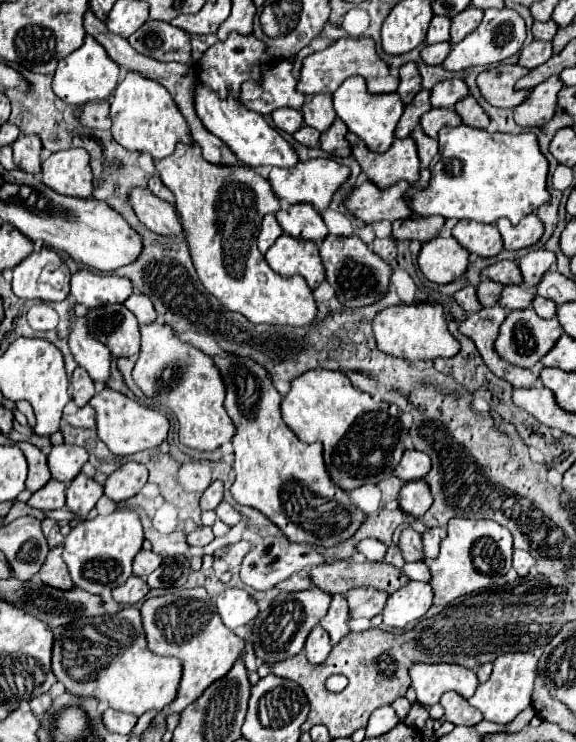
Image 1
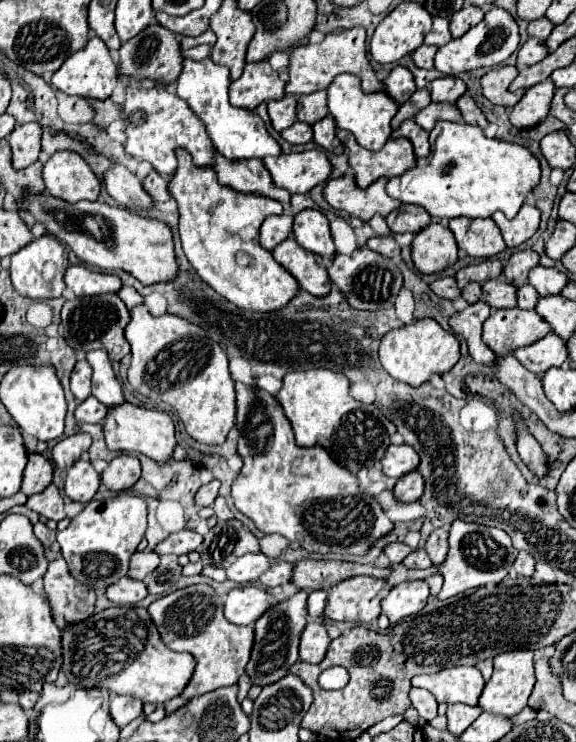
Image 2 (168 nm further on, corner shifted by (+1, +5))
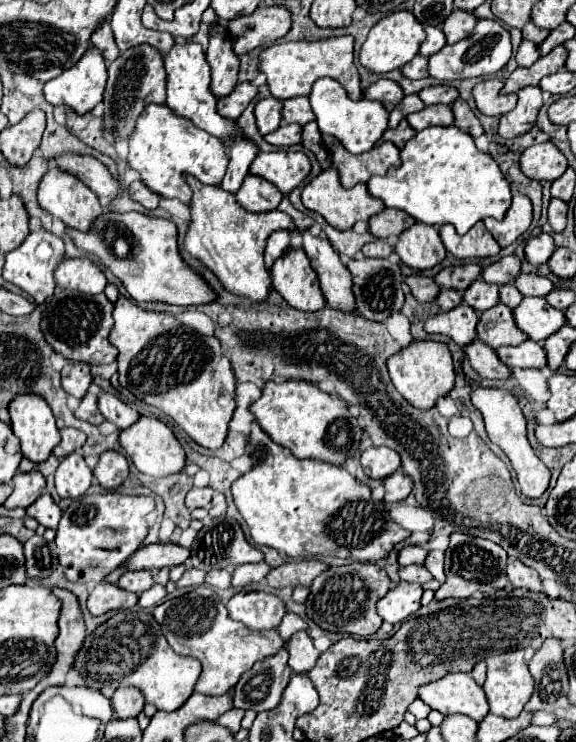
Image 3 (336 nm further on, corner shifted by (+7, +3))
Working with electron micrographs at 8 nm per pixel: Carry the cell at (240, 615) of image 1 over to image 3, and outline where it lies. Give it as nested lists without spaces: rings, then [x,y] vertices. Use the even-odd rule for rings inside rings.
[[[237,592],[227,604],[229,616],[237,622],[243,622],[251,630],[269,630],[277,628],[287,614],[285,604],[275,594],[267,592]]]

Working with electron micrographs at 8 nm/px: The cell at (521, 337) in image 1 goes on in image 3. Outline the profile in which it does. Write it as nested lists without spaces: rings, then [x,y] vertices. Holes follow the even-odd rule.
[[[501,302],[491,310],[485,310],[477,322],[477,338],[491,348],[499,346],[517,346],[523,340],[523,332],[515,326],[515,318],[511,318],[511,310]]]

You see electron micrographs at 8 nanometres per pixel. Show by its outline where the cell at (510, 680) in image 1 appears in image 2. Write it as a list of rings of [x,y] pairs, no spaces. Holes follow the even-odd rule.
[[[509,650],[495,658],[495,672],[491,680],[485,684],[483,694],[479,698],[479,708],[483,712],[499,714],[499,716],[515,716],[527,706],[527,698],[533,690],[535,676],[533,676],[533,652],[531,650]]]

